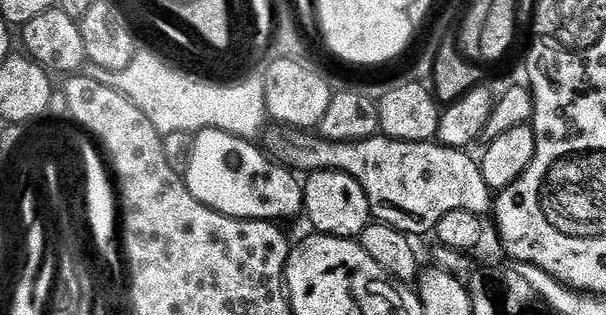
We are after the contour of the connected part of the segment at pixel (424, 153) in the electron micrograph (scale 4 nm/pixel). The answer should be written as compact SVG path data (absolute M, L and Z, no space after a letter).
M274 125L265 132L265 150L269 158L279 167L287 168L295 173L313 173L315 171L343 171L350 175L364 189L368 197L370 214L379 223L387 223L400 229L406 235L429 236L436 224L453 211L470 211L473 215L486 217L492 211L492 192L484 181L482 168L465 150L456 147L443 147L437 141L428 143L405 143L389 137L361 139L358 143L333 143L319 137L306 129Z

